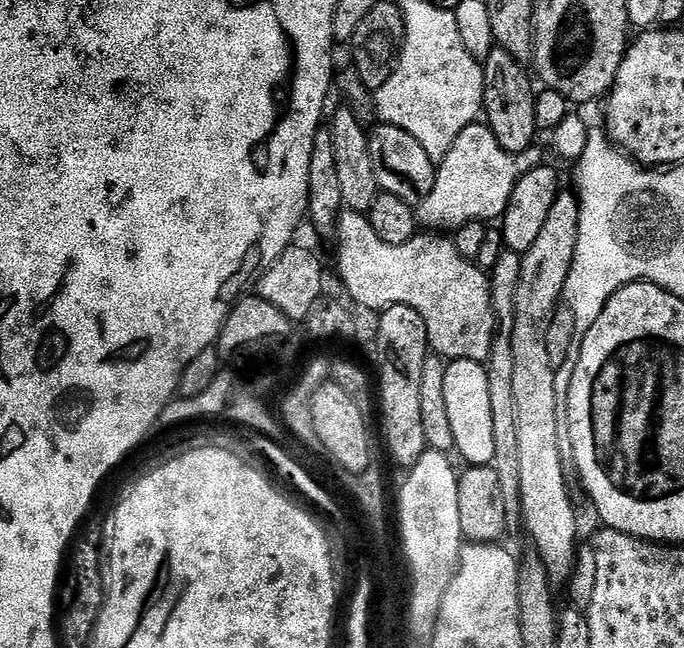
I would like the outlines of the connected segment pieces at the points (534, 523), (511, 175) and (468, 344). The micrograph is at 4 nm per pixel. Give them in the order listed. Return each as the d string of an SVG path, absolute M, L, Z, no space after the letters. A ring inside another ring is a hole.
M561 190L558 194L558 198L554 198L554 207L551 208L550 214L546 217L546 223L542 231L538 233L538 239L534 241L534 246L530 246L528 252L523 253L522 256L522 278L518 278L518 298L516 299L516 317L514 318L514 330L512 331L512 345L514 346L514 407L518 410L518 447L519 447L519 460L521 461L521 477L522 477L522 490L520 491L520 505L522 506L522 528L526 533L528 531L528 536L530 539L536 543L536 548L534 548L535 555L539 556L540 561L546 566L548 571L548 577L552 579L553 585L564 586L567 585L568 581L572 578L572 570L576 566L576 554L578 551L578 543L576 544L576 508L572 505L572 492L568 489L568 476L564 473L564 456L566 460L566 452L560 449L560 440L562 444L562 398L558 394L554 394L554 378L556 377L557 368L550 362L550 354L546 351L546 333L550 331L550 322L552 321L552 316L556 313L557 308L561 307L562 297L564 295L564 287L566 286L566 278L570 274L570 266L574 262L574 250L578 246L578 226L580 225L580 202L575 193L572 190Z
M485 123L471 124L461 134L450 148L446 158L439 161L434 188L420 205L417 205L417 223L426 230L432 232L455 232L464 225L473 223L485 223L488 220L497 221L504 215L506 206L509 205L510 196L514 192L514 186L522 174L530 169L541 167L543 163L539 147L533 146L522 152L508 152L502 150L501 144Z
M347 210L341 212L340 219L336 222L334 238L338 240L336 268L340 271L340 280L344 283L345 290L348 291L347 299L353 305L361 304L364 308L376 308L375 310L386 309L392 304L410 306L418 310L418 314L422 314L422 322L426 322L428 331L428 342L435 355L448 362L487 361L498 331L496 312L492 308L490 276L485 269L458 254L451 239L443 240L445 237L440 234L417 234L402 246L390 246L382 242L378 234L374 234L374 226L370 226L365 213Z

